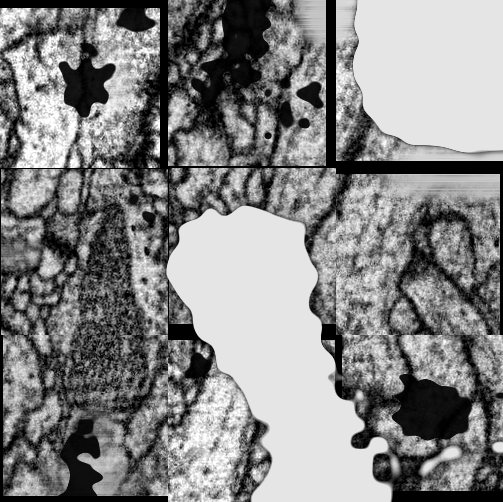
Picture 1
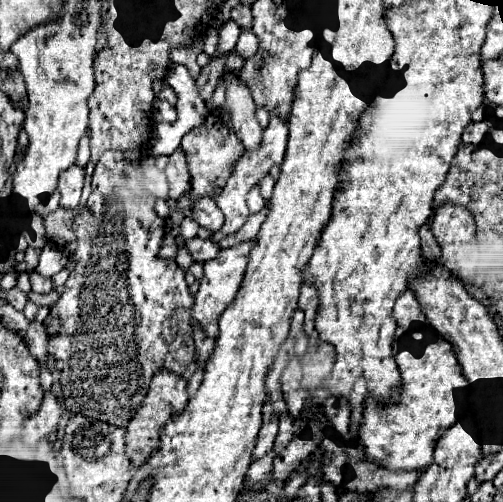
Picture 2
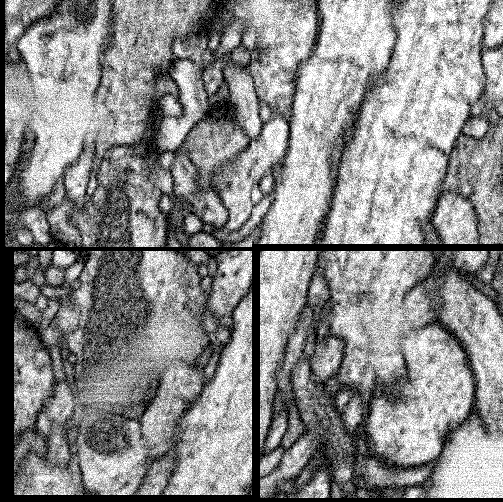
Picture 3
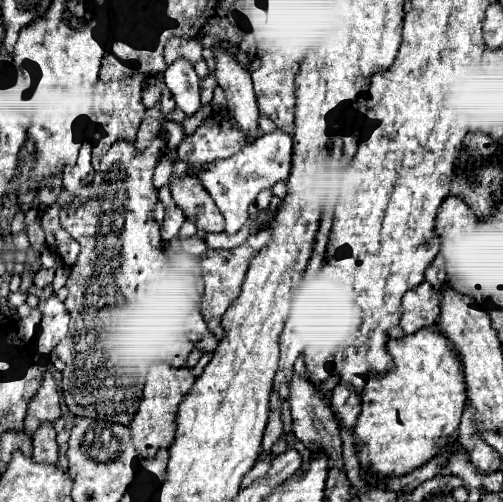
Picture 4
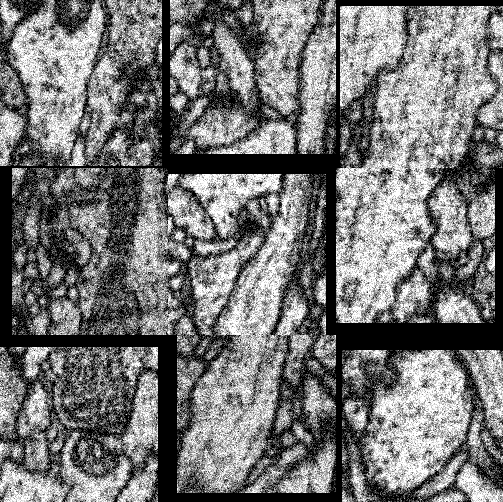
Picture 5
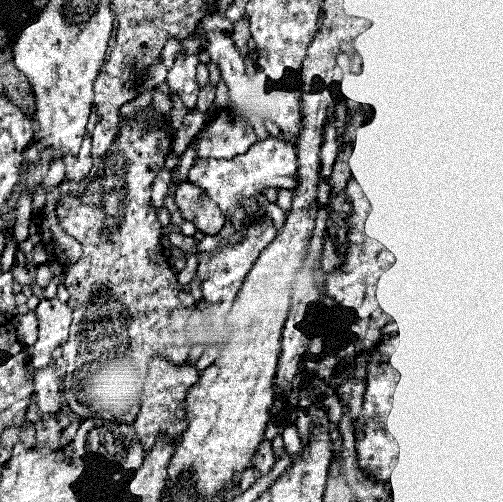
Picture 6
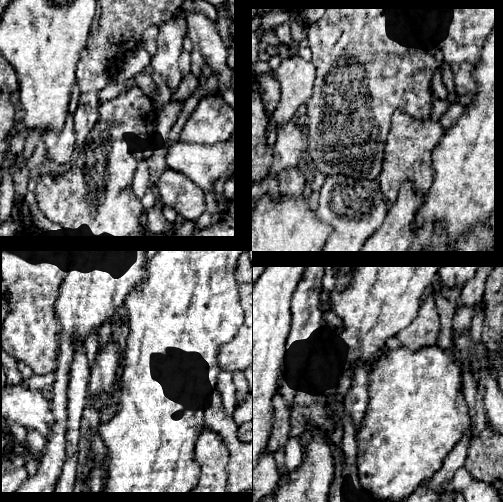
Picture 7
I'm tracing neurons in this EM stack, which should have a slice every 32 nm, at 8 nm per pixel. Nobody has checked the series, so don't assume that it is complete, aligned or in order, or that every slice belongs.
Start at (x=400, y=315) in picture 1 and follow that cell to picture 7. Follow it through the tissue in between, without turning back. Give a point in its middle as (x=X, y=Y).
(x=425, y=331)

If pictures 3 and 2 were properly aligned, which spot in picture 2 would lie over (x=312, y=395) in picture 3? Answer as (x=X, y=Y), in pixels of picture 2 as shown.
(x=304, y=400)

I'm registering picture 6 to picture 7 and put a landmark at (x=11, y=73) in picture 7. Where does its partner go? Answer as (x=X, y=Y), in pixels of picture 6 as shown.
(x=29, y=89)

